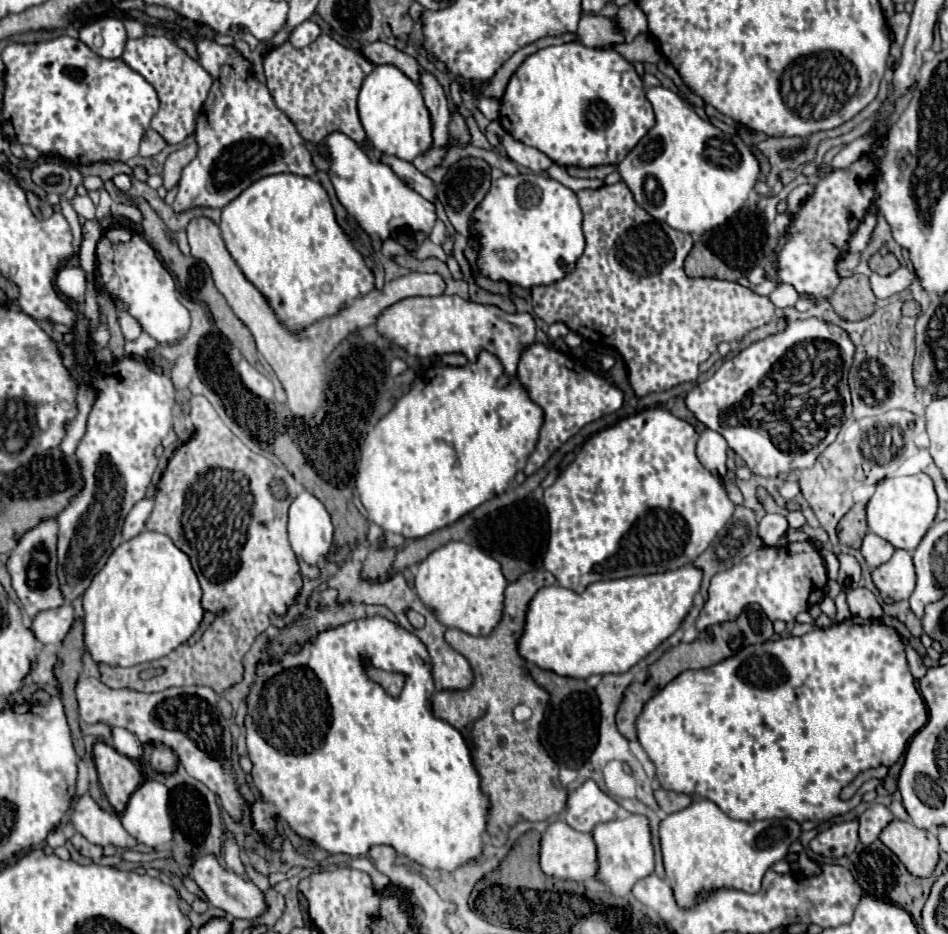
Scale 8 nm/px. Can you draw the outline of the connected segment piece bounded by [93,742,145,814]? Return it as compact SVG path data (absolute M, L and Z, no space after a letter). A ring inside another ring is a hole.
M105 742L95 744L93 758L99 774L99 784L115 812L121 814L127 806L129 796L145 780L141 766L137 760L119 754L113 746Z

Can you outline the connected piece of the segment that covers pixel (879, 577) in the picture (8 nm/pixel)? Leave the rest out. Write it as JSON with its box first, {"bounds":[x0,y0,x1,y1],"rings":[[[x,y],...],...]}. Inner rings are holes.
{"bounds":[871,550,915,600],"rings":[[[895,550],[893,558],[871,572],[877,590],[893,600],[907,600],[915,590],[915,568],[909,552]]]}

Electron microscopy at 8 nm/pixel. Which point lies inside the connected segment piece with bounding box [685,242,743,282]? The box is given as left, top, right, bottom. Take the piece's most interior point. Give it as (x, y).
(701, 263)

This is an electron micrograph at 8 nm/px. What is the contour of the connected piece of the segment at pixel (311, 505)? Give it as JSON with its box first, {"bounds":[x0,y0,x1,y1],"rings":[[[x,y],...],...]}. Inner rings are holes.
{"bounds":[289,492,333,568],"rings":[[[301,492],[289,508],[289,540],[293,552],[307,564],[319,568],[329,562],[333,526],[325,506],[309,492]]]}

